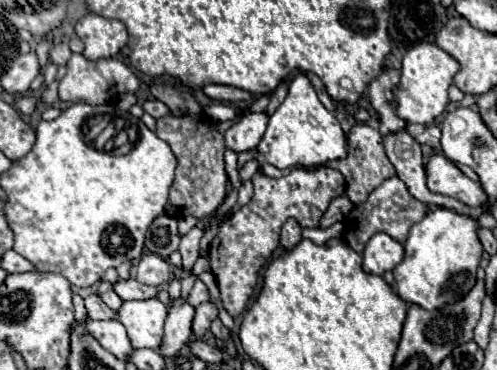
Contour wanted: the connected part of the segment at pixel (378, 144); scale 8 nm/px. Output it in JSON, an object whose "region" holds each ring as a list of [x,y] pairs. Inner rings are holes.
{"region":[[[362,123],[354,125],[350,129],[350,133],[348,133],[348,155],[344,159],[340,159],[340,161],[328,161],[326,167],[332,167],[332,169],[336,169],[336,171],[340,171],[344,175],[346,195],[354,205],[364,203],[372,189],[376,189],[388,177],[396,175],[396,169],[392,169],[392,163],[388,161],[386,153],[384,153],[380,131],[376,127],[372,127],[372,125],[362,125]]]}

